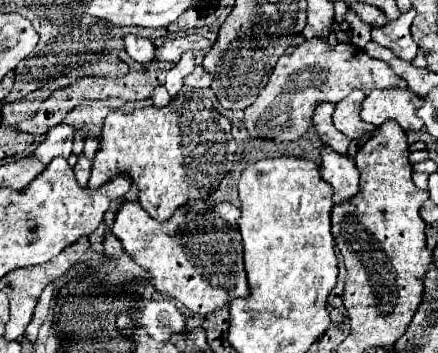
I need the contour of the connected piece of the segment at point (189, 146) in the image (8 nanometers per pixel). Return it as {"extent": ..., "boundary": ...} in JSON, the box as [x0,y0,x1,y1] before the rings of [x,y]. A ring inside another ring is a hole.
{"extent":[88,92,236,222],"boundary":[[[188,92],[164,108],[148,106],[132,114],[110,112],[88,186],[98,190],[116,174],[128,174],[140,192],[140,206],[158,222],[166,222],[176,208],[190,200],[206,200],[218,188],[222,178],[232,170],[236,142],[230,134],[226,116],[212,108],[202,94]]]}

